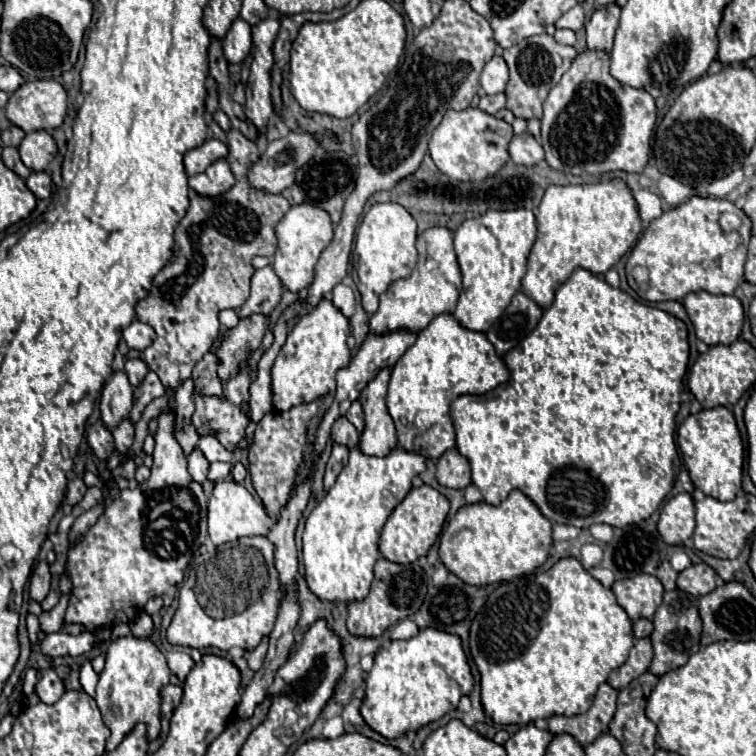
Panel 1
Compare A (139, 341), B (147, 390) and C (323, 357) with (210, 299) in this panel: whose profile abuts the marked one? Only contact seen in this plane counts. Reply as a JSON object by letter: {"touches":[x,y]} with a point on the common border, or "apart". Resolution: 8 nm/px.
{"A":{"touches":[151,328]},"B":{"touches":[155,397]},"C":"apart"}

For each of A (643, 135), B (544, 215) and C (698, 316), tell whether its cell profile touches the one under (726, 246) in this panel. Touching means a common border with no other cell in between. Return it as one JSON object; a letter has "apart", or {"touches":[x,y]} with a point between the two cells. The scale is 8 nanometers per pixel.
{"A":"apart","B":{"touches":[636,242]},"C":{"touches":[707,292]}}

